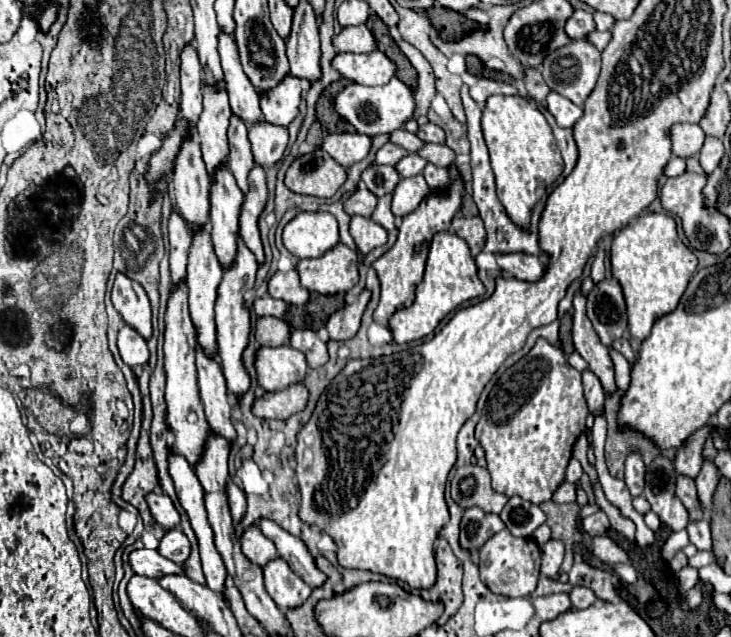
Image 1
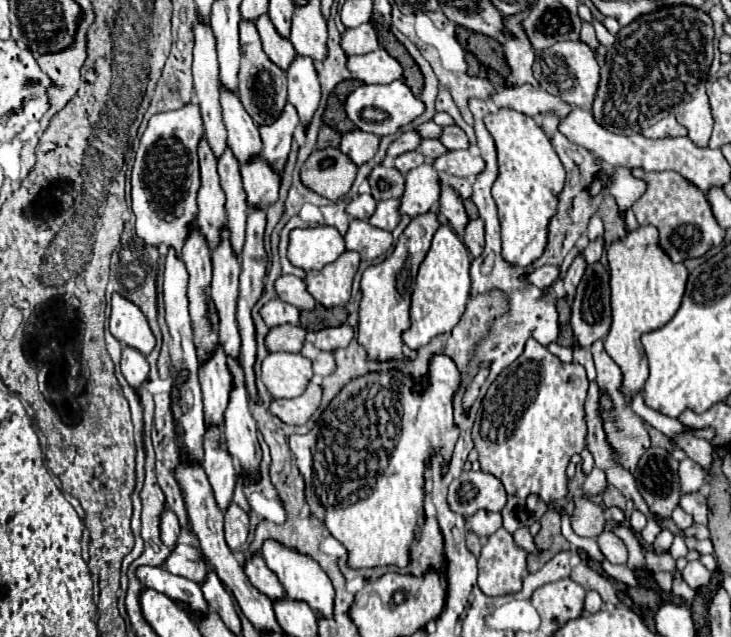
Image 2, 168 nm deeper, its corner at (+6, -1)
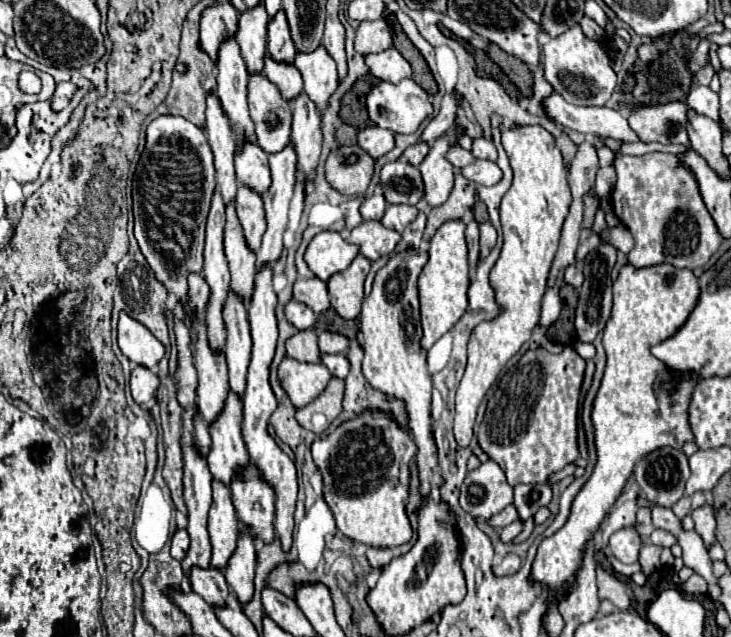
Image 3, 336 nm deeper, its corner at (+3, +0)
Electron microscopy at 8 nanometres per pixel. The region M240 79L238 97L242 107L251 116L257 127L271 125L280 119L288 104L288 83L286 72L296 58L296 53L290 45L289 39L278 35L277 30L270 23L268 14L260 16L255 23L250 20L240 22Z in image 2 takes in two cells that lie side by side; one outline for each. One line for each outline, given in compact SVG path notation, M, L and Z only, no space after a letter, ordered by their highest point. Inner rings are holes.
M268 14L260 16L255 22L257 33L261 38L262 51L265 52L270 63L273 63L284 73L288 71L293 60L296 58L296 53L290 45L289 39L278 35L277 30L270 23Z
M241 20L240 22L240 79L238 85L238 97L242 107L245 108L247 114L251 116L253 123L257 127L271 125L280 119L281 114L288 104L288 83L286 81L286 73L281 71L279 67L270 63L269 58L262 51L261 38L257 33L255 23L250 20Z

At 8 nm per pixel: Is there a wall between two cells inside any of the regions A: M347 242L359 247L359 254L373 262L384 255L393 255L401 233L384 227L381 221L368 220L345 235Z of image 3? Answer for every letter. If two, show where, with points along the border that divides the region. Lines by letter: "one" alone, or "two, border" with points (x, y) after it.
A: one

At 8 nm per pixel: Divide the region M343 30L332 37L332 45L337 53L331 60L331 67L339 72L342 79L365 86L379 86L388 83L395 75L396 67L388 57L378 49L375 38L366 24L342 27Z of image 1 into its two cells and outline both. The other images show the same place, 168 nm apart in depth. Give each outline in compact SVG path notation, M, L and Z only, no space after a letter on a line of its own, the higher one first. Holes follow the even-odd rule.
M366 24L342 28L338 35L332 37L332 45L337 52L362 54L378 48Z
M378 48L362 54L337 52L331 60L331 67L345 81L365 86L384 85L396 72L394 63Z

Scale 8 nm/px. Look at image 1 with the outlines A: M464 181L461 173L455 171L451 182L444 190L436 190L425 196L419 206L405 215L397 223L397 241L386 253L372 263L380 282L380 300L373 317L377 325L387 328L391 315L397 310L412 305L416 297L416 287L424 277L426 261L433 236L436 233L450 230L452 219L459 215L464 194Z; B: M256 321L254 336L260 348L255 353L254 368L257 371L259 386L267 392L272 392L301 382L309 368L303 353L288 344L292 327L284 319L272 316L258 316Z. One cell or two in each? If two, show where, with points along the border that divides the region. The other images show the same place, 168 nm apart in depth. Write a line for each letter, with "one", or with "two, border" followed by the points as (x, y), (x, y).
A: one
B: two, border (287, 344), (273, 347), (260, 346)

